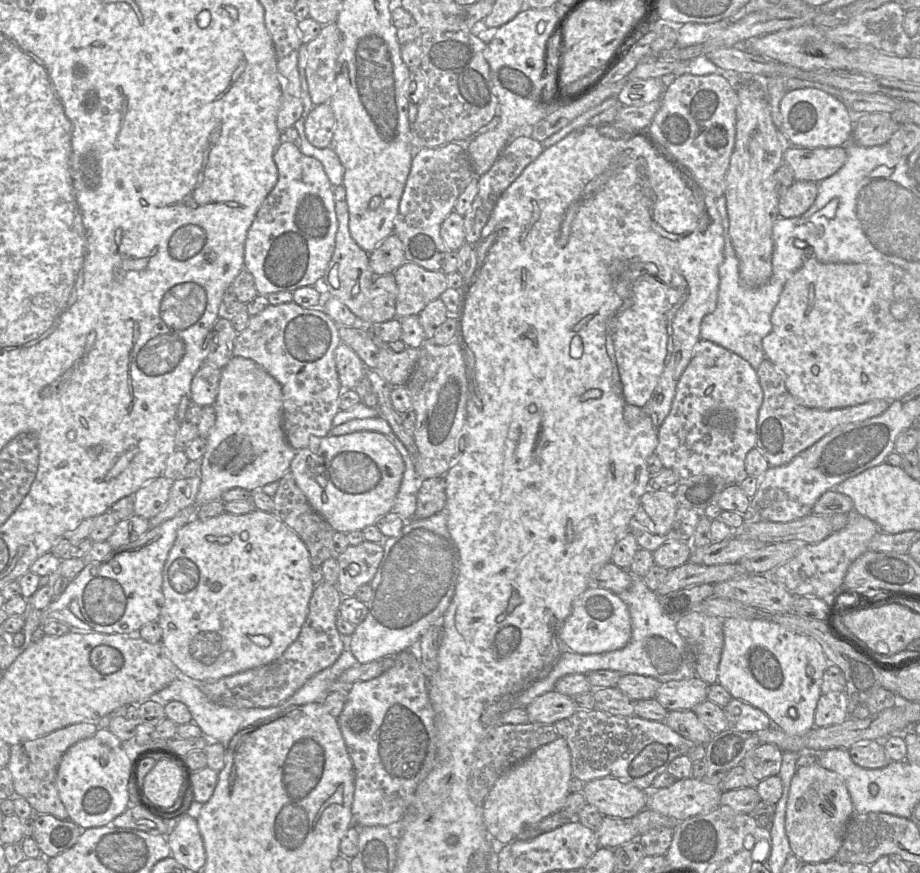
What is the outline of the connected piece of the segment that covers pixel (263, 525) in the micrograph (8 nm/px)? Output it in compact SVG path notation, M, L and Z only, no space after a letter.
M253 509L246 514L224 511L215 517L201 520L194 518L178 530L176 540L163 568L162 591L164 604L157 622L163 634L161 645L183 678L200 682L213 681L235 673L266 665L279 656L297 639L309 613L309 602L315 585L312 581L313 566L309 551L302 539L271 512Z

